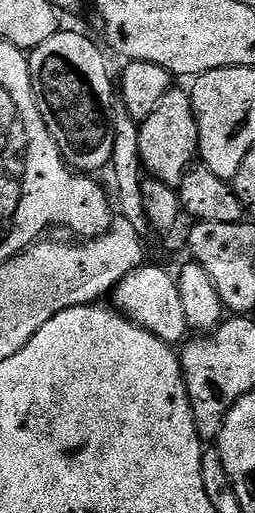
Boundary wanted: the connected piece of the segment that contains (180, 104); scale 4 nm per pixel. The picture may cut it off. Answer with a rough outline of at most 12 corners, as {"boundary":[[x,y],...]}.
{"boundary":[[188,89],[139,126],[142,167],[174,188],[198,157]]}

